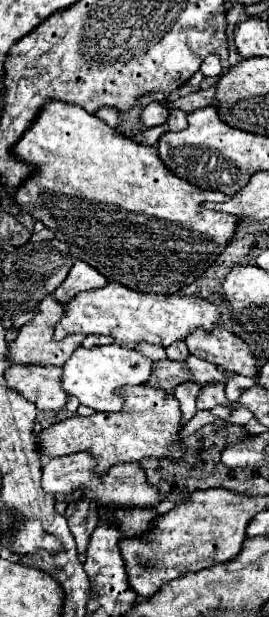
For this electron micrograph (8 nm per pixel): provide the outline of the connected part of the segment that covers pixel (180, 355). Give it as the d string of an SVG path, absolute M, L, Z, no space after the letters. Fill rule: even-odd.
M172 343L166 349L166 353L168 353L168 359L172 359L172 361L186 361L186 357L190 355L186 343Z

